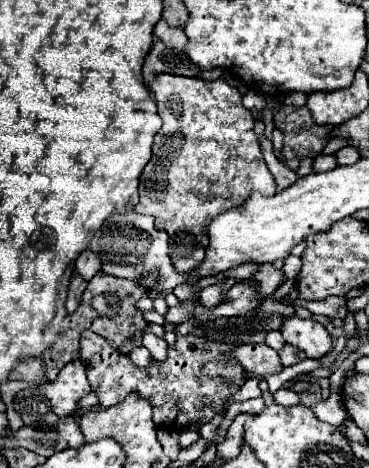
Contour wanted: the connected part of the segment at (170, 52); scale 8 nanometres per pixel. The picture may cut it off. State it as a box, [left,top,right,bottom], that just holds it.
[143,41,201,85]

